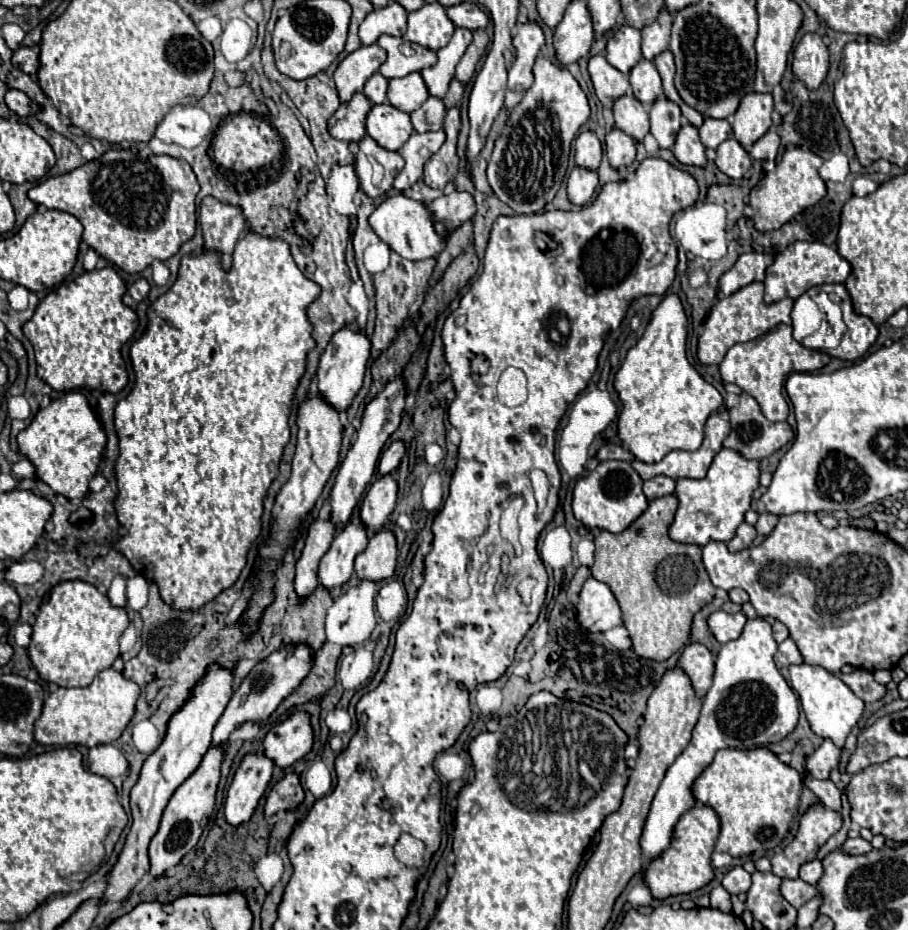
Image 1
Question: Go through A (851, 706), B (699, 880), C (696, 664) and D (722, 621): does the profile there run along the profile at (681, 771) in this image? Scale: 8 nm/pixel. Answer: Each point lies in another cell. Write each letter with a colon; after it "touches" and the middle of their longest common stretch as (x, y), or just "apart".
A: touches (794, 692)
B: touches (671, 834)
C: touches (712, 678)
D: touches (739, 636)

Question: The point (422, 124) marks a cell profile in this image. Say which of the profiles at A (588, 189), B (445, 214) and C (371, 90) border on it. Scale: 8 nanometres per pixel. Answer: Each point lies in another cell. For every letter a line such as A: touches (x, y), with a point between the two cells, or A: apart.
A: apart
B: apart
C: apart

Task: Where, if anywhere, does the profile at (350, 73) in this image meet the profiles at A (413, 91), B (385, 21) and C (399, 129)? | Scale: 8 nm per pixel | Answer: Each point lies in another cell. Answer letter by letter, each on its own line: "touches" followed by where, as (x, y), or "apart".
A: apart
B: touches (369, 44)
C: apart

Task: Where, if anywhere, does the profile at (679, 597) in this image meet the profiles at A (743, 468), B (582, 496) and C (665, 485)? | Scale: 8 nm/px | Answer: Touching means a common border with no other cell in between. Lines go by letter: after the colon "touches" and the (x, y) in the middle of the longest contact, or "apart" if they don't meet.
A: touches (670, 525)
B: touches (626, 527)
C: touches (660, 496)

